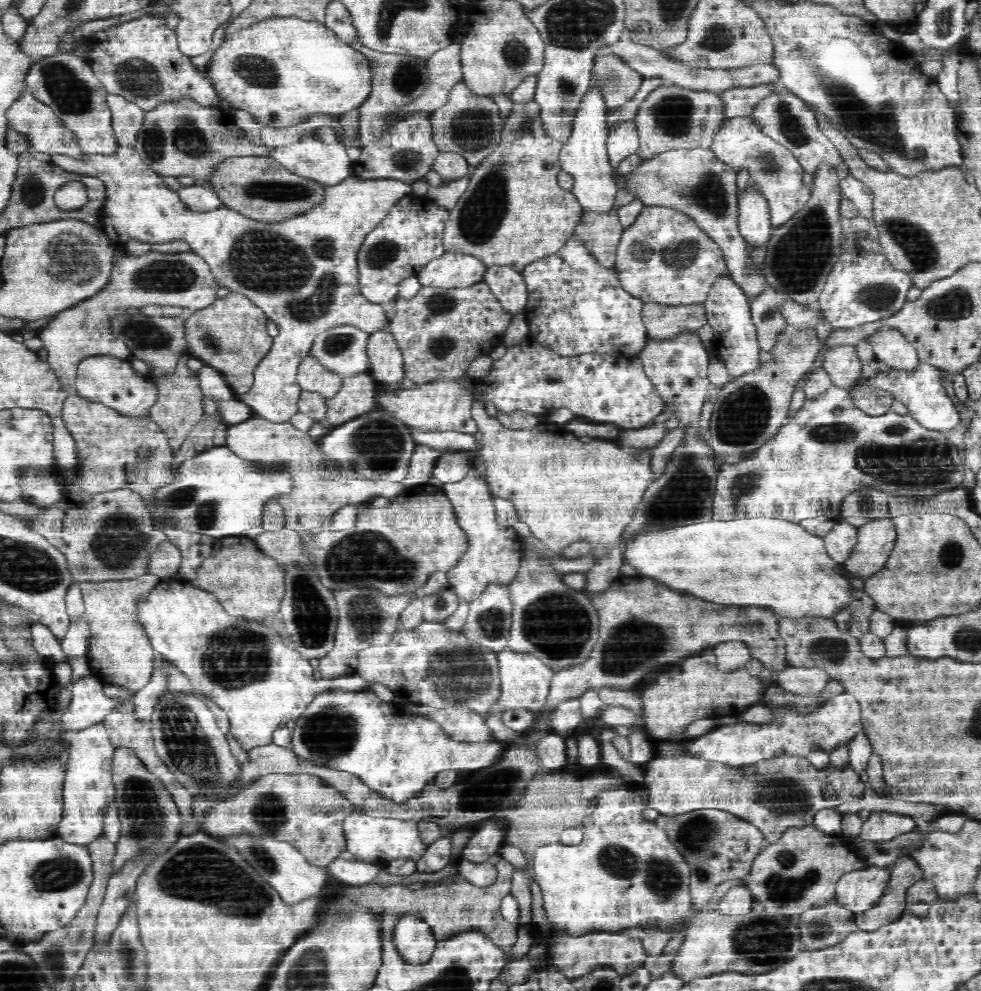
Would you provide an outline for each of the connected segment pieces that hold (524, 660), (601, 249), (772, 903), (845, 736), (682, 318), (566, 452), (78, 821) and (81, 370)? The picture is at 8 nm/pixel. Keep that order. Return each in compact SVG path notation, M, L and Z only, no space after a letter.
M506 648L502 652L495 653L495 657L498 663L497 676L500 692L488 704L488 712L484 716L484 725L486 725L486 730L488 730L492 738L508 742L510 745L524 746L526 742L525 736L519 735L503 724L504 712L506 710L515 710L515 708L526 708L532 712L542 710L548 704L547 699L551 689L551 678L555 670L547 662L531 652Z
M619 188L614 195L612 208L606 212L584 210L581 222L576 226L571 238L580 244L601 268L610 269L616 262L616 248L624 231L619 220L619 210L634 199L632 194Z
M813 823L806 824L802 828L788 828L780 838L764 847L755 858L753 866L750 874L743 878L745 885L752 890L753 898L756 898L766 910L780 916L798 916L812 907L828 904L834 900L835 886L841 876L871 868L867 856L851 842L850 837L828 834L819 830Z
M846 692L830 700L812 717L802 719L794 713L774 713L776 717L771 724L741 723L734 727L716 727L702 736L687 740L663 741L656 744L656 755L663 759L696 757L704 761L737 767L754 764L776 756L776 753L787 752L793 756L807 756L814 744L833 755L835 744L846 743L857 732L863 731L861 705L856 696Z
M643 301L641 315L648 336L662 340L674 336L680 329L699 329L707 323L705 301L688 304Z
M474 399L471 405L471 415L482 434L478 449L485 466L484 480L491 494L512 501L518 518L529 526L534 536L557 554L571 542L588 543L591 565L581 572L585 580L584 591L600 592L607 589L621 573L622 536L628 524L635 519L636 506L663 474L654 467L655 447L622 448L613 440L580 439L561 425L547 421L531 429L512 429L490 416L482 400Z
M101 725L86 726L67 732L66 766L63 776L63 813L58 836L70 844L85 845L103 835L105 806L114 800L112 785L112 747Z
M102 354L84 357L77 366L76 394L112 407L124 415L148 415L149 408L157 399L157 386L149 374L136 371L130 358L130 354L128 358Z

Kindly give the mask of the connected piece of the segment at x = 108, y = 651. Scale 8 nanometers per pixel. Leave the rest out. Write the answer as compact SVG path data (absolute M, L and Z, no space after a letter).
M143 574L131 579L99 583L77 581L85 602L85 621L89 630L85 661L89 674L100 684L142 689L150 680L156 649L146 625L140 619L140 604L148 600L160 577Z

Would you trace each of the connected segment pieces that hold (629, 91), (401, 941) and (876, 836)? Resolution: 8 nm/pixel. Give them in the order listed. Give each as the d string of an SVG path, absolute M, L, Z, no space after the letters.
M616 54L599 55L593 75L591 84L595 81L595 84L604 86L606 104L612 111L624 106L642 82L642 76Z
M399 915L393 922L392 945L406 962L418 965L430 960L437 940L422 919Z
M871 810L863 822L862 831L858 834L861 842L884 844L901 834L916 831L916 820L913 816L887 810Z

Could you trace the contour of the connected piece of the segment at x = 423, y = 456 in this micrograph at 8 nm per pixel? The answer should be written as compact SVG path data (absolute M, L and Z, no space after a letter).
M418 444L416 452L412 456L412 464L410 464L410 468L412 468L410 478L403 480L401 485L404 486L404 489L410 490L415 487L426 487L437 459L445 453L457 451L460 450L438 450L424 444Z

